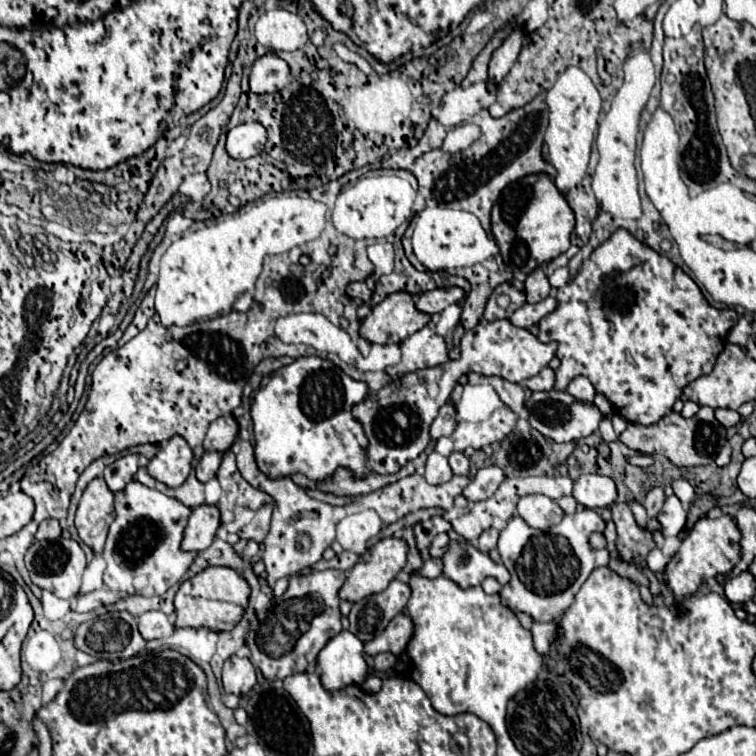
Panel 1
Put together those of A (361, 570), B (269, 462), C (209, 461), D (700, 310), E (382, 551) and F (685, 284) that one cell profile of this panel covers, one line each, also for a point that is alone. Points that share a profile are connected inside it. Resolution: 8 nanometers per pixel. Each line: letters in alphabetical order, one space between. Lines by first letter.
A E
B
C
D F

